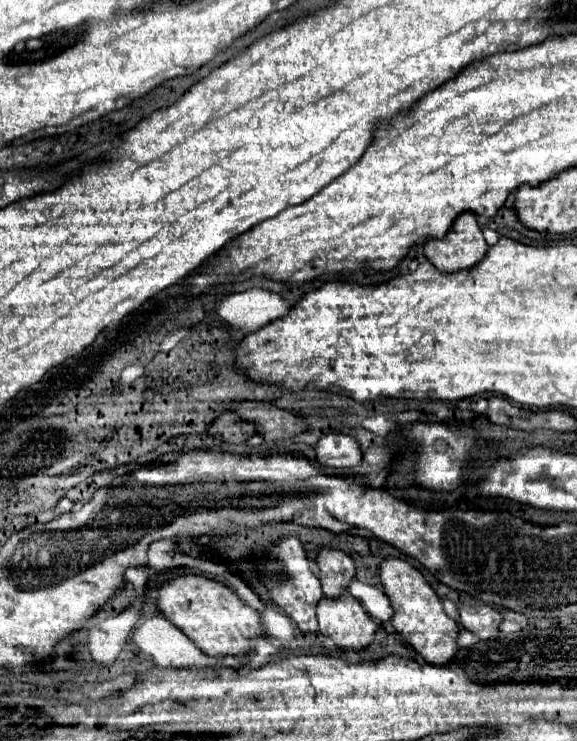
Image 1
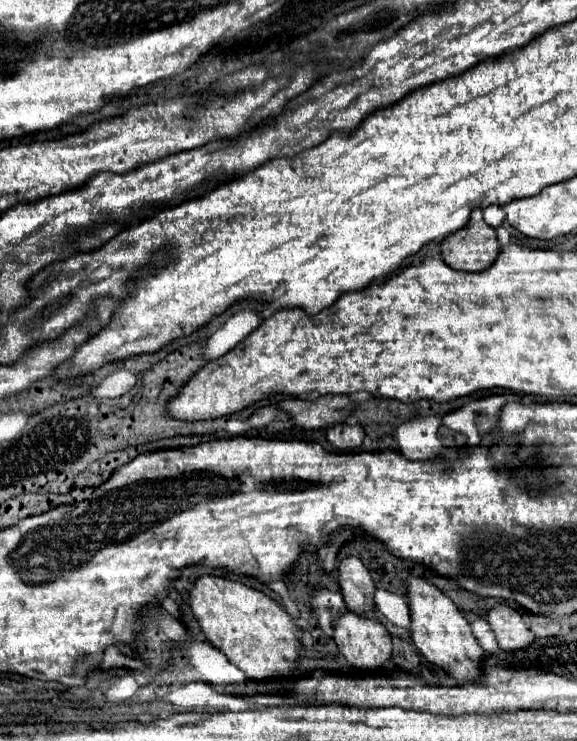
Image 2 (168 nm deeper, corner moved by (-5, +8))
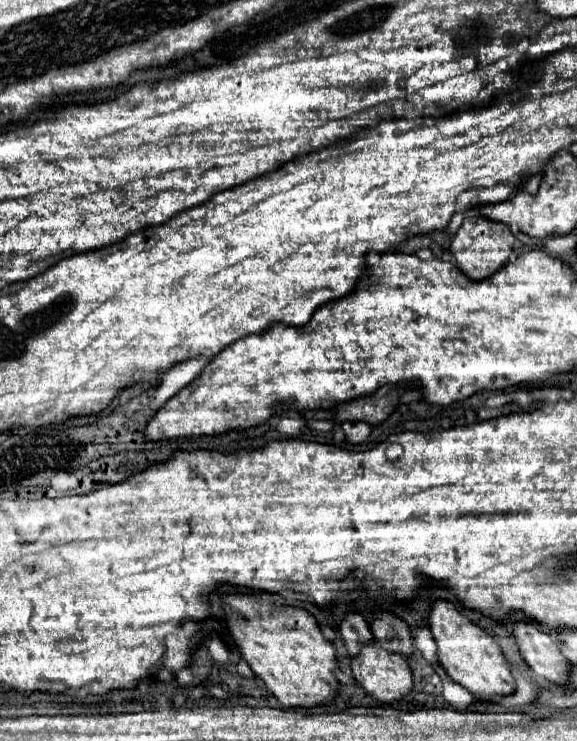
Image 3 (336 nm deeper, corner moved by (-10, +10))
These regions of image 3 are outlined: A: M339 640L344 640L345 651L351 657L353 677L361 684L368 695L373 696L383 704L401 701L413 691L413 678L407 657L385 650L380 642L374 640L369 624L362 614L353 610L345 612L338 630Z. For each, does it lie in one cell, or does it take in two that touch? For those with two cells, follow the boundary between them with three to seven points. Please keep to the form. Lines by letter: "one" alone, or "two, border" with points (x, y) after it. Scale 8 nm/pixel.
A: two, border (373, 640), (371, 639), (364, 643), (359, 648), (357, 654), (351, 657)

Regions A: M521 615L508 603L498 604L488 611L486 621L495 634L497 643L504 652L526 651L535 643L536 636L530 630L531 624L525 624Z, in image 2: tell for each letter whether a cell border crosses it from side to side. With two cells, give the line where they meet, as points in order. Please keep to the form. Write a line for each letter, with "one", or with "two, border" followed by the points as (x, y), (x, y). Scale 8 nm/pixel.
A: one

